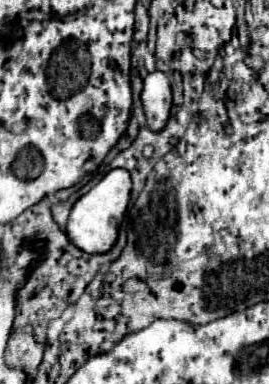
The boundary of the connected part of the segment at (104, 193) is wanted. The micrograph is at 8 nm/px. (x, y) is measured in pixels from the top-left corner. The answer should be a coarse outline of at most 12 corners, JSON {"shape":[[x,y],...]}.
{"shape":[[111,170],[71,208],[67,238],[105,254],[131,198],[127,170]]}

